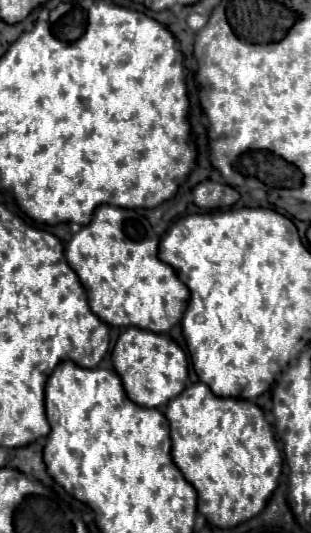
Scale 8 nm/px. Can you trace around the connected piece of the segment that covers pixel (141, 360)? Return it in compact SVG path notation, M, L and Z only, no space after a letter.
M130 327L124 331L112 351L114 369L124 381L128 397L142 407L162 407L172 397L176 397L188 379L188 359L178 343L172 339L152 333L148 329Z

